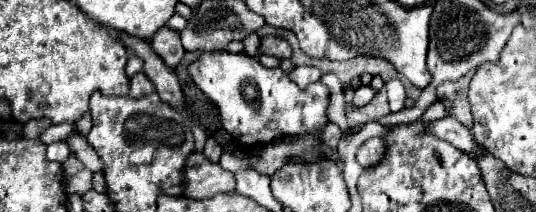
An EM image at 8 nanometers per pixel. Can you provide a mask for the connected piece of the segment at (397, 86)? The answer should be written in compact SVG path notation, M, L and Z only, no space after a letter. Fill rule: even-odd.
M388 80L388 82L386 82L386 88L388 88L390 110L392 110L392 112L400 112L400 110L404 108L404 100L406 100L404 86L400 84L400 80Z

